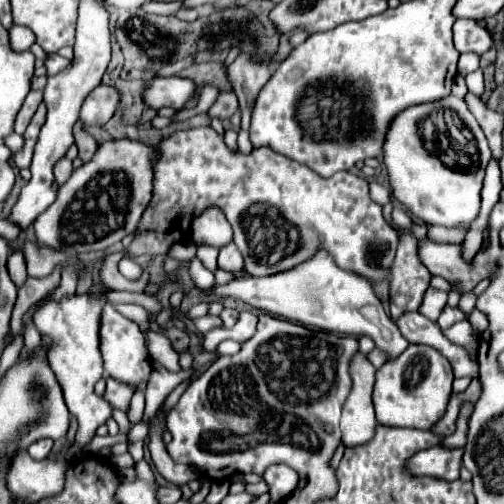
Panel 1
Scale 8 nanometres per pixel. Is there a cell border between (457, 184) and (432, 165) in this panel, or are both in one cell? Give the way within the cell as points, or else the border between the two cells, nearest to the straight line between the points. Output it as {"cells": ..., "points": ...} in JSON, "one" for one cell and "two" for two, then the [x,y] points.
{"cells":"one","points":[[440,181]]}

